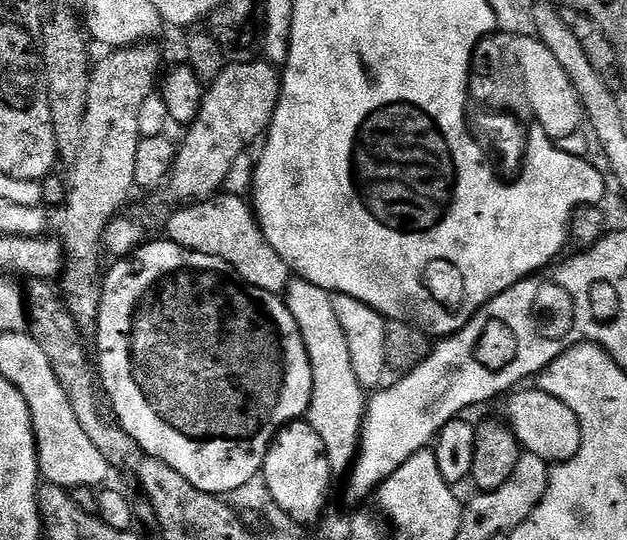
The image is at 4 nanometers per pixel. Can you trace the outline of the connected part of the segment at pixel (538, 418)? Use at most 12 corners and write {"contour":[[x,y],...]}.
{"contour":[[545,390],[507,395],[521,447],[559,464],[582,444],[578,416]]}

